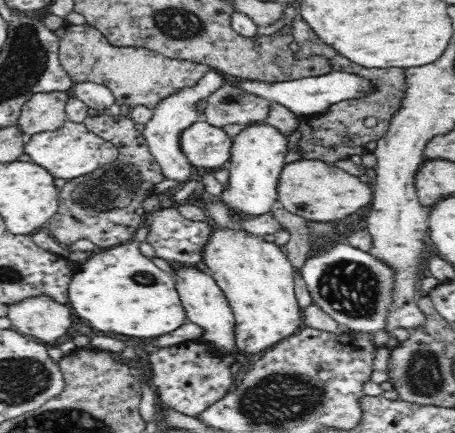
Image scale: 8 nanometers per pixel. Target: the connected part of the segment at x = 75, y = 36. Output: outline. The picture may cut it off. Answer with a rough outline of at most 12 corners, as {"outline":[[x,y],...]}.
{"outline":[[65,21],[61,66],[105,85],[116,104],[153,110],[212,69],[146,48],[117,47]]}

